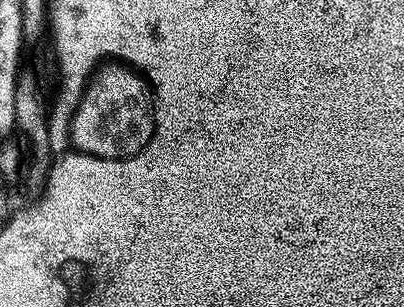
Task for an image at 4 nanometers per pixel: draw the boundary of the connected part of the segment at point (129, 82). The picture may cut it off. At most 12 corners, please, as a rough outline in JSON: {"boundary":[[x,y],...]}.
{"boundary":[[106,61],[70,115],[75,152],[130,159],[154,135],[154,94]]}

